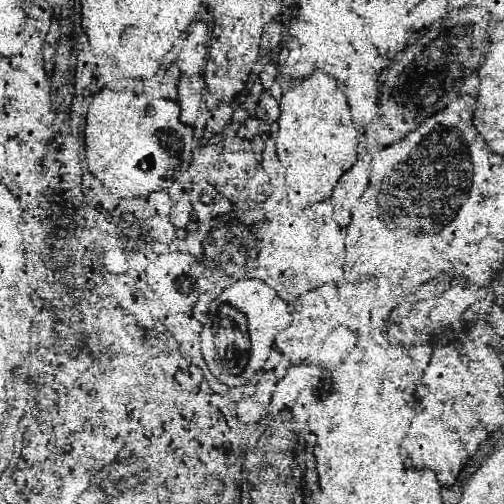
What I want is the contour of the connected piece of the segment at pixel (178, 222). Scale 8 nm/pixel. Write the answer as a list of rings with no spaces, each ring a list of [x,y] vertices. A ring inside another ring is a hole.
[[[184,191],[184,193],[180,195],[180,199],[176,199],[176,201],[172,203],[172,209],[170,209],[170,213],[168,213],[170,223],[176,225],[176,227],[182,227],[182,225],[188,221],[190,211],[192,211],[192,207],[190,207],[190,201],[188,201],[188,191]]]

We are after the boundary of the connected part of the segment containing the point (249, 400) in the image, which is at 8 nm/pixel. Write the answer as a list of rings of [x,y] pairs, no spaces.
[[[242,397],[242,399],[236,403],[236,413],[238,413],[238,417],[240,417],[246,425],[254,425],[256,421],[262,419],[264,407],[262,407],[260,403],[256,403],[254,397]]]

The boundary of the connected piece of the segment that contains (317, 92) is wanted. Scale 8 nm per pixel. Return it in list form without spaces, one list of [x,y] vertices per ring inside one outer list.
[[[312,71],[306,79],[294,83],[280,99],[280,117],[278,117],[280,129],[276,133],[276,151],[278,157],[286,169],[286,185],[288,185],[288,201],[294,211],[300,211],[302,207],[320,201],[324,197],[330,197],[334,185],[338,183],[340,175],[358,159],[356,149],[360,141],[360,133],[352,121],[348,99],[344,95],[344,89],[326,75],[324,71]]]

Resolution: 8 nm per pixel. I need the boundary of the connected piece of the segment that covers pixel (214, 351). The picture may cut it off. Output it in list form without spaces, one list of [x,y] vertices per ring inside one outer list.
[[[242,279],[234,285],[230,285],[228,289],[224,289],[216,301],[212,301],[210,305],[210,313],[216,313],[216,309],[222,305],[222,303],[230,303],[234,305],[236,309],[240,309],[242,313],[246,313],[246,319],[248,319],[248,333],[250,333],[250,339],[252,339],[252,347],[250,347],[250,361],[246,365],[244,371],[240,373],[232,373],[228,369],[220,369],[220,353],[218,353],[218,347],[202,347],[202,355],[206,359],[206,365],[210,369],[210,373],[222,381],[224,385],[230,385],[230,387],[238,387],[238,385],[244,385],[244,381],[248,381],[256,371],[260,371],[260,367],[264,365],[264,361],[268,359],[268,353],[272,349],[272,343],[276,339],[276,335],[286,329],[290,325],[290,315],[288,315],[288,303],[284,303],[274,289],[270,289],[266,283],[262,283],[260,279]]]

